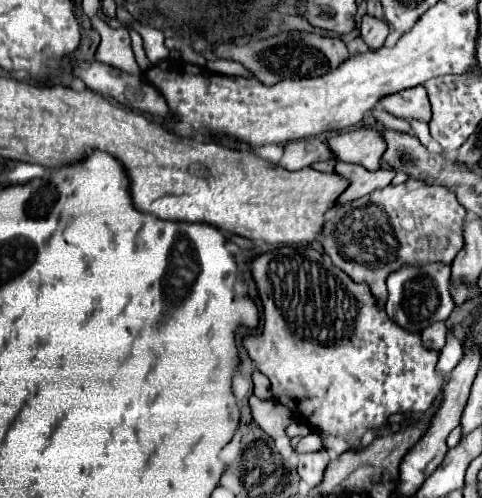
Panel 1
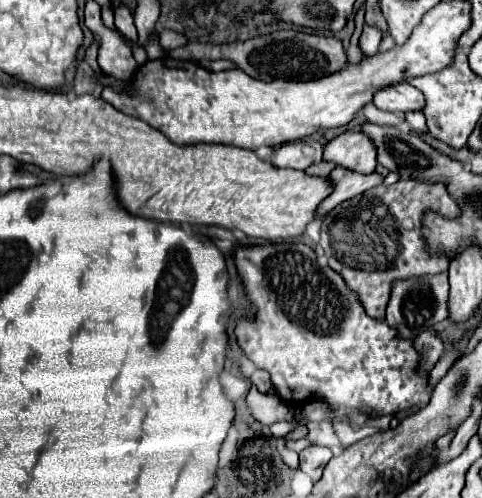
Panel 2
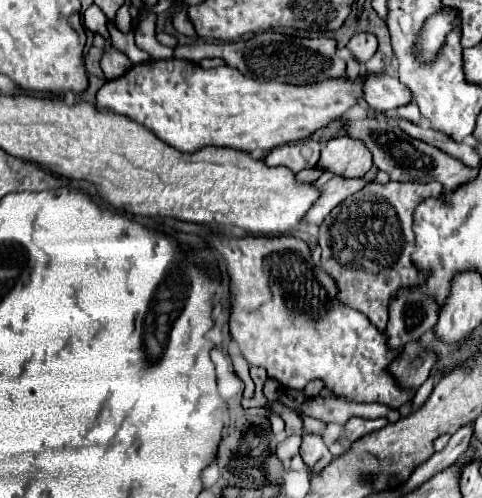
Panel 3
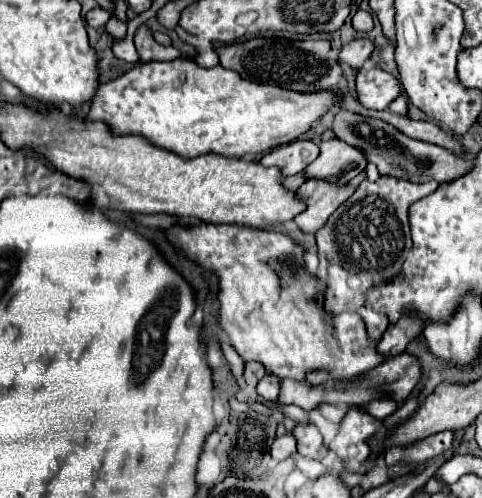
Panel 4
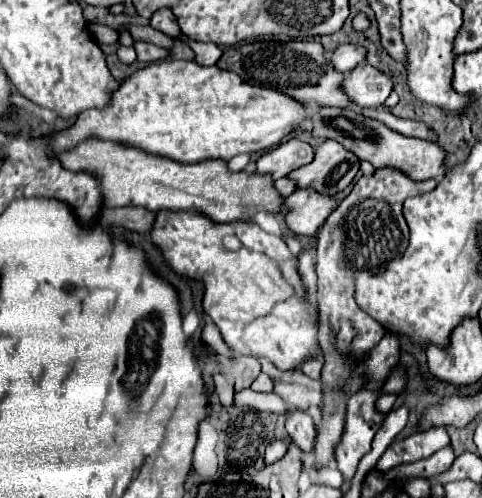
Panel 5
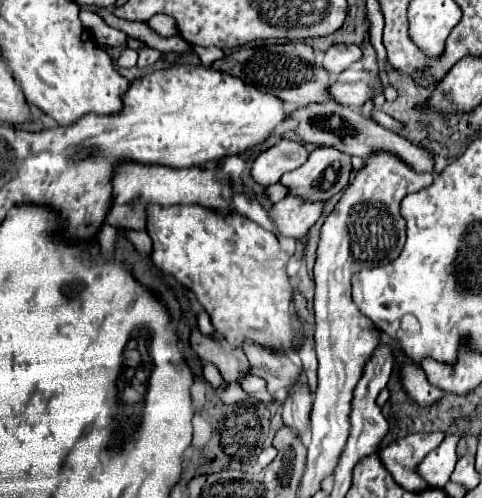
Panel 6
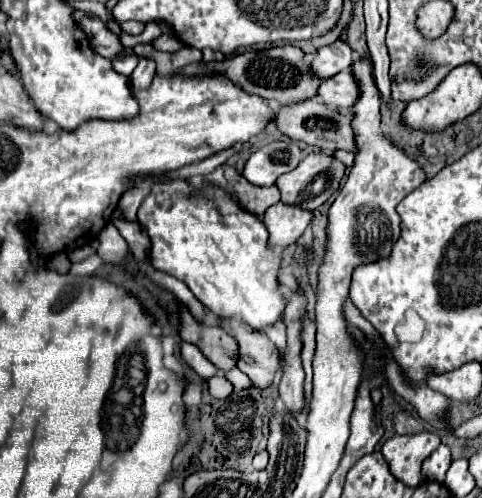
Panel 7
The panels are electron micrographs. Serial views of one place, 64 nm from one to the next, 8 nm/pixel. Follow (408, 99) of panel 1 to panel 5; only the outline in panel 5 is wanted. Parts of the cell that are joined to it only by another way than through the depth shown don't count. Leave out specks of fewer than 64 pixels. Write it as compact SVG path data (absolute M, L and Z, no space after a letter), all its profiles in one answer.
M360 64L344 78L342 90L354 104L370 108L384 104L384 100L392 92L392 78L370 64Z

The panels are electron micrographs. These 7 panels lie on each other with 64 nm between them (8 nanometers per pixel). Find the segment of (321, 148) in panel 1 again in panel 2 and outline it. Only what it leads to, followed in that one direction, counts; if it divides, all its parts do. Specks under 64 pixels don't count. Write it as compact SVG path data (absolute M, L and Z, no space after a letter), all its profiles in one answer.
M300 140L300 142L288 142L280 146L270 162L278 168L294 168L294 170L306 170L310 164L316 164L322 160L322 144L316 140Z

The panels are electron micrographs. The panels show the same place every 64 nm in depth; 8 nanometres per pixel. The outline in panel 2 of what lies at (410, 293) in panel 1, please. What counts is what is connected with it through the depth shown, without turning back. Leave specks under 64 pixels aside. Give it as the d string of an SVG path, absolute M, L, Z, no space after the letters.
M448 274L422 276L420 280L400 280L392 286L392 296L386 310L386 322L398 332L398 338L414 340L420 332L442 322L446 316L446 298L448 298Z

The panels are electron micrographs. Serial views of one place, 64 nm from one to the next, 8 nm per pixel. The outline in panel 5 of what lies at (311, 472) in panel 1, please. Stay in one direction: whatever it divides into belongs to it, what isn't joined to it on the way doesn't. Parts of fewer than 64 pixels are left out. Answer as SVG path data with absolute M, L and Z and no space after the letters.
M300 408L288 410L286 432L290 434L296 446L300 446L304 452L312 452L312 440L316 436L316 426L306 410L300 410Z

